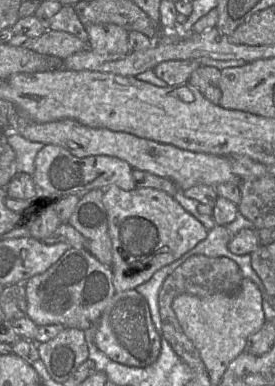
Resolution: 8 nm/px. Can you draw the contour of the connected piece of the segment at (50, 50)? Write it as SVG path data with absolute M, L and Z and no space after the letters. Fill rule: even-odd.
M48 29L41 36L33 39L29 49L64 60L68 56L87 48L88 45L73 34Z

